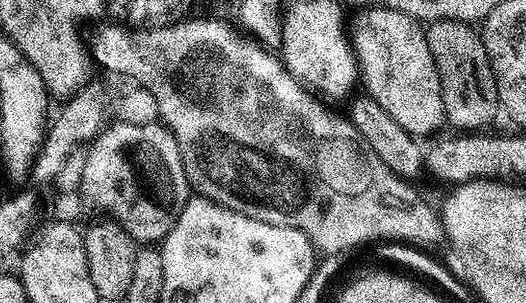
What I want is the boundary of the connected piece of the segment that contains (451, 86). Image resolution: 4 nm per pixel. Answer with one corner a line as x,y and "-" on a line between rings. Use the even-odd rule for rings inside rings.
457,20
432,22
426,32
429,52
433,52
433,64
437,64
437,76
441,80
444,119
452,122
456,131
480,131
481,126
489,125
501,114
497,84
482,33
472,23

